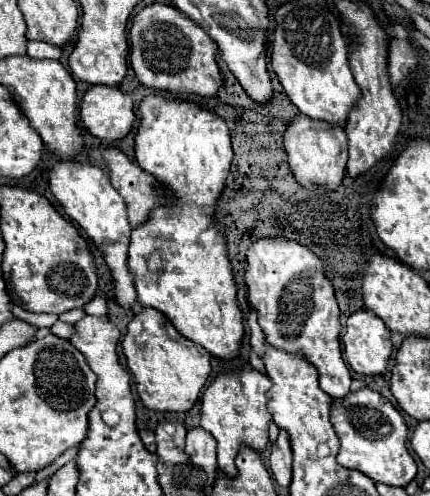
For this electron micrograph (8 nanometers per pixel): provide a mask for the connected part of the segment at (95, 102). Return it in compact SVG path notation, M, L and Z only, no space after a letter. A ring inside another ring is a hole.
M93 85L83 95L81 121L91 135L103 141L119 141L133 129L133 101L117 87Z

